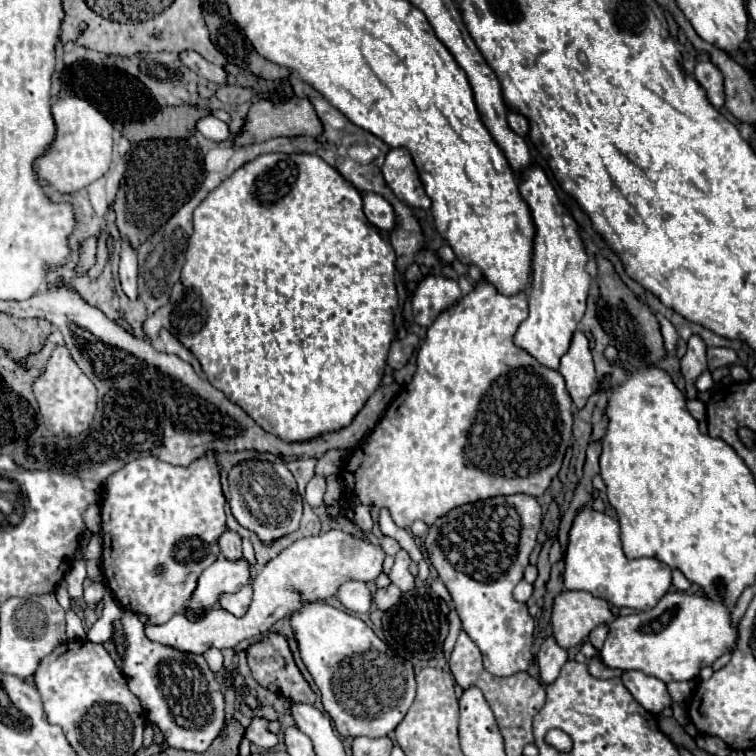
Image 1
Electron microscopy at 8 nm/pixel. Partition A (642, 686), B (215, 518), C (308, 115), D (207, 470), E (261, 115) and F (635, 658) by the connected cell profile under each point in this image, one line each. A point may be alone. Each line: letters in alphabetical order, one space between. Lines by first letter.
A
B D
C E
F

